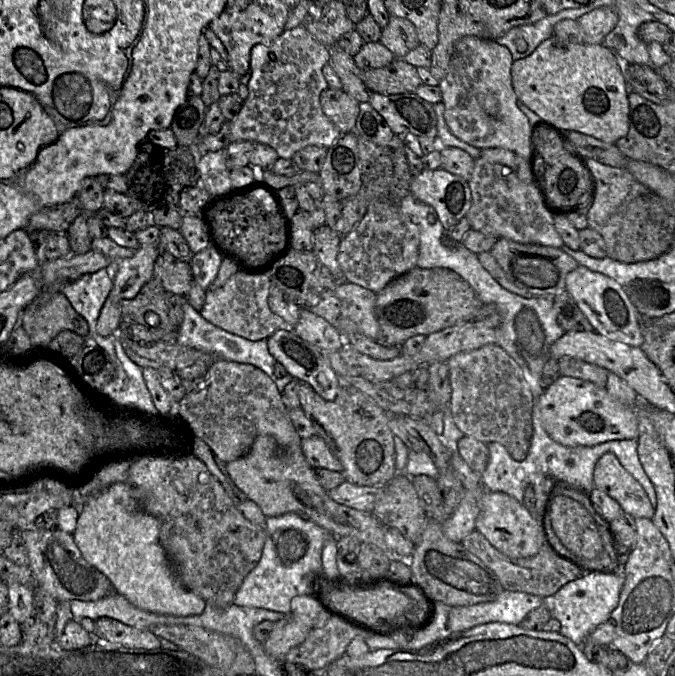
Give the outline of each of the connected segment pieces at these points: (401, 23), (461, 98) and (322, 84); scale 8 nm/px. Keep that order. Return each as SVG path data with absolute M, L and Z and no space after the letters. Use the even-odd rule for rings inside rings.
M390 16L387 27L382 29L380 43L396 58L404 58L407 53L420 45L413 23L395 16Z
M465 36L454 46L448 72L440 81L439 88L444 103L444 119L449 131L461 141L478 149L503 148L524 158L528 167L532 159L531 136L534 124L517 107L517 96L511 78L514 60L508 48L495 40Z
M299 25L284 30L270 45L257 44L250 54L251 78L248 83L249 95L244 100L239 114L230 122L229 143L250 141L272 147L279 158L292 159L294 154L306 146L315 145L330 148L342 133L324 114L320 95L328 88L323 75L323 66L330 62L331 49L321 44L305 26Z

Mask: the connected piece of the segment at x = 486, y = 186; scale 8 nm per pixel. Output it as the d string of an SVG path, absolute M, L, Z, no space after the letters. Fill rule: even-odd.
M479 157L475 159L468 184L471 206L466 218L472 230L521 244L562 247L563 241L554 227L554 217L544 209L538 191L531 183L521 182L510 168Z

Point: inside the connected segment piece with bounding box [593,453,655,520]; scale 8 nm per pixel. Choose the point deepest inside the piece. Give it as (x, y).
(609, 476)

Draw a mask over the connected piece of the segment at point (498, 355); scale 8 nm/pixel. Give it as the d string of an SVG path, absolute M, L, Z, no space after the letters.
M497 344L457 353L447 364L452 391L448 410L458 429L486 445L499 443L514 460L524 461L533 435L534 396L520 366Z

